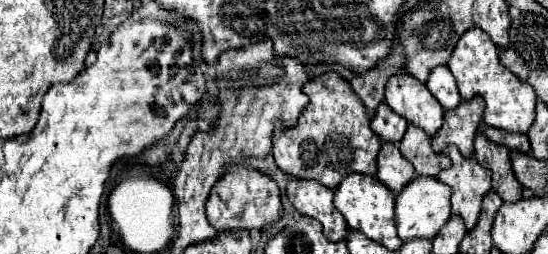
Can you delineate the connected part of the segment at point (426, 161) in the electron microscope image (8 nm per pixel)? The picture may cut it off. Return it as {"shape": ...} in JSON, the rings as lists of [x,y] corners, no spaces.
{"shape":[[[407,127],[405,137],[399,143],[401,153],[405,155],[407,161],[413,163],[417,175],[431,175],[435,177],[443,169],[443,159],[433,151],[429,137],[421,127]]]}

